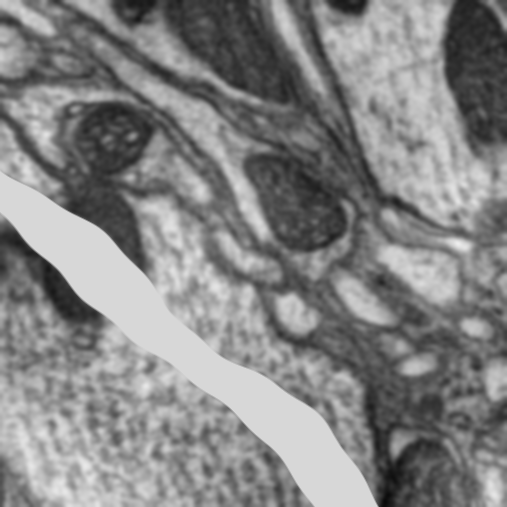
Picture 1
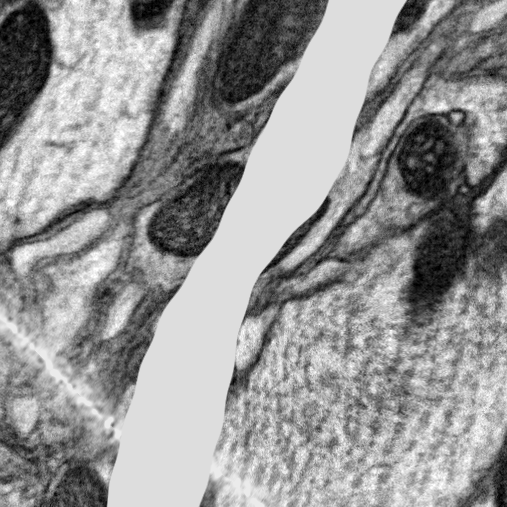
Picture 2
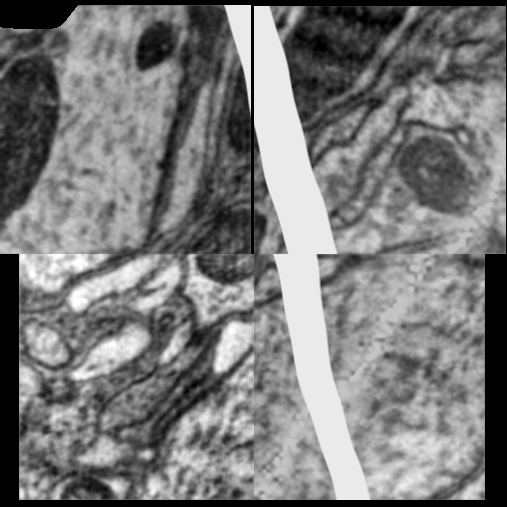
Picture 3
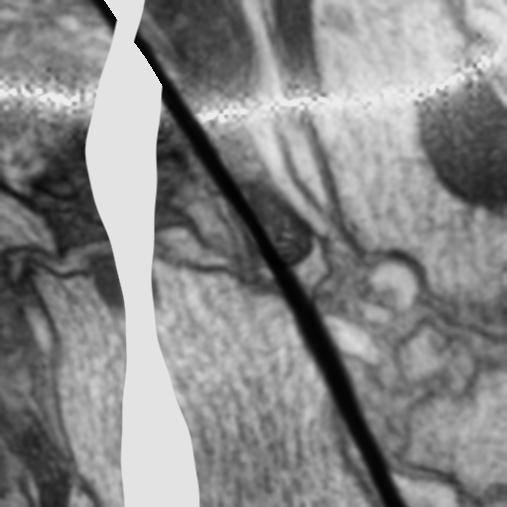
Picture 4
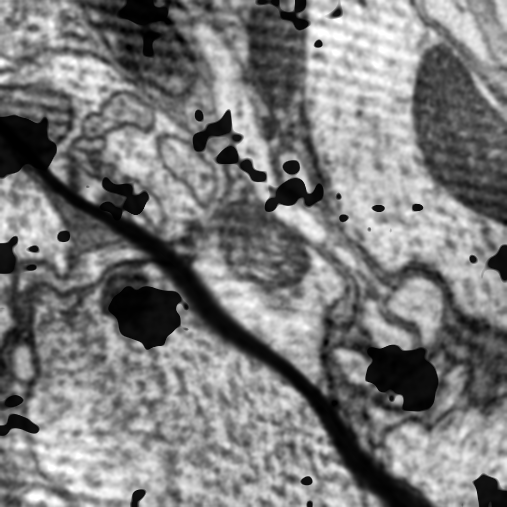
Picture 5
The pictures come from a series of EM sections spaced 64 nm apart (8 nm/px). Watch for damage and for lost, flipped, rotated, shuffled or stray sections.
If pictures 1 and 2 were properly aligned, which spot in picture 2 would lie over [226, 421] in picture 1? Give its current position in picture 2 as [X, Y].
[277, 411]

